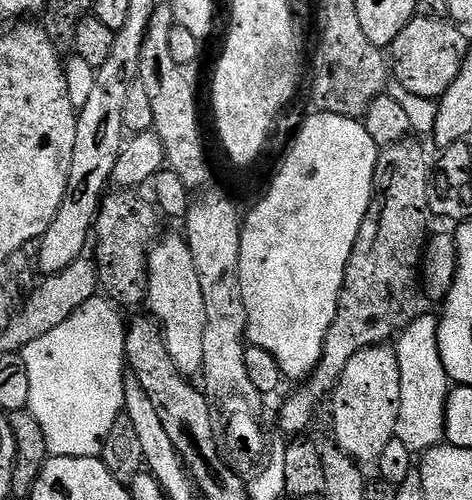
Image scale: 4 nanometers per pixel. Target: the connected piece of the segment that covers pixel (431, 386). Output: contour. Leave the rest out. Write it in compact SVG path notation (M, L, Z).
M421 313L405 331L400 332L394 343L394 350L398 357L398 365L402 373L402 401L398 409L398 425L396 438L406 445L413 453L423 453L445 442L444 426L446 425L446 401L450 390L450 380L446 373L446 365L442 365L442 353L438 349L438 329L440 320L434 314Z

